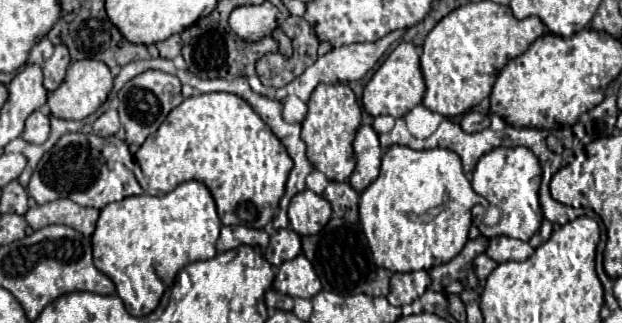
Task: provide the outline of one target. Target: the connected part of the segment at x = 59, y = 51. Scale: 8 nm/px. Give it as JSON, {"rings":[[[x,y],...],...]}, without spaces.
{"rings":[[[62,44],[54,46],[54,54],[44,62],[44,88],[46,90],[52,92],[60,86],[68,64],[70,64],[68,48],[64,48]]]}

